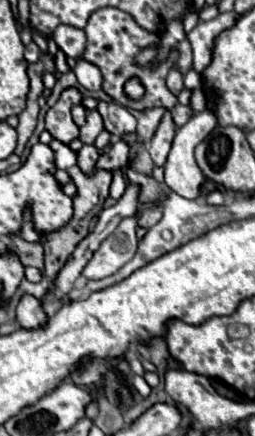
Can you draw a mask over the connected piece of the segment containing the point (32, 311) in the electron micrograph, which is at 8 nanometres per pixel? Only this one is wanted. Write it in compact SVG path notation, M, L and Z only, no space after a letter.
M22 295L16 307L16 319L22 327L40 327L42 323L46 323L46 311L36 297Z

